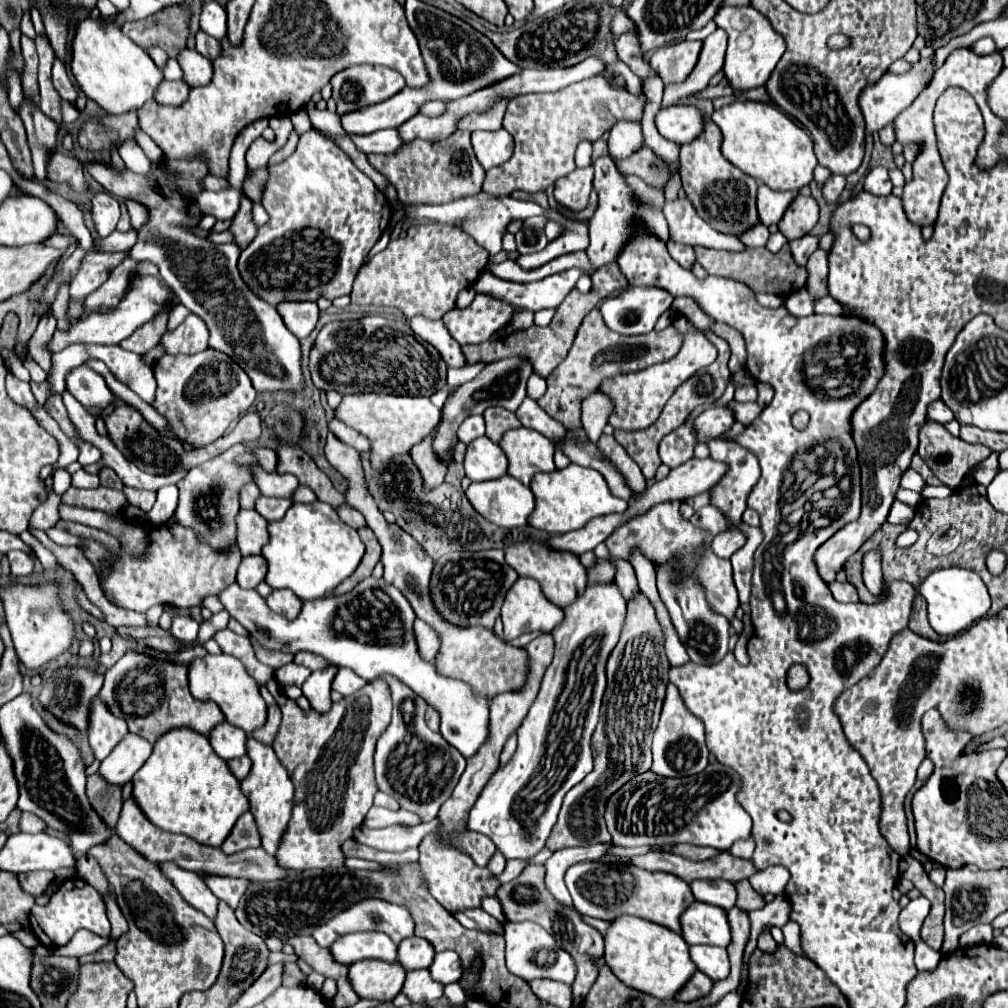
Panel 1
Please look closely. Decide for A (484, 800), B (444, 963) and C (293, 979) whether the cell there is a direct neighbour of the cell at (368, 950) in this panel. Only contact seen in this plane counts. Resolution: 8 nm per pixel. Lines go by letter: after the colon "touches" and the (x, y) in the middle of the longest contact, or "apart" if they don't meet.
A: apart
B: apart
C: apart

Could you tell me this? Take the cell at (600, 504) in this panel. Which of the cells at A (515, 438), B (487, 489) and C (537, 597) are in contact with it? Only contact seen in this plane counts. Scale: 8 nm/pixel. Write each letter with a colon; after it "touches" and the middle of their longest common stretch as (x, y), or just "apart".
A: touches (538, 472)
B: touches (534, 505)
C: apart

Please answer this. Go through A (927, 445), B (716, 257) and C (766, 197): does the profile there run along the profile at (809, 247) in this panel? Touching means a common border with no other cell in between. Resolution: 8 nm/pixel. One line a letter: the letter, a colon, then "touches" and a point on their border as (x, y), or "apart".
A: apart
B: touches (792, 258)
C: apart

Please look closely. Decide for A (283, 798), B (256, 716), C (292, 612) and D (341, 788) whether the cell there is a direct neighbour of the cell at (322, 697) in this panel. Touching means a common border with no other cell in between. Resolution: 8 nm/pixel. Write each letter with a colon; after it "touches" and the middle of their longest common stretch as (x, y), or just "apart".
A: apart
B: apart
C: apart
D: touches (321, 711)

